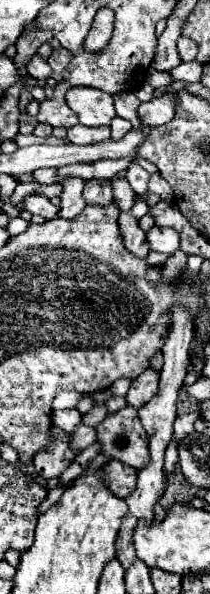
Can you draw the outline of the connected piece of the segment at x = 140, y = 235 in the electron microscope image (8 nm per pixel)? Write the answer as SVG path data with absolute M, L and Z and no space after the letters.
M121 212L119 230L127 252L131 252L135 258L145 258L149 254L149 246L145 244L145 232L139 228L139 220L133 214Z

